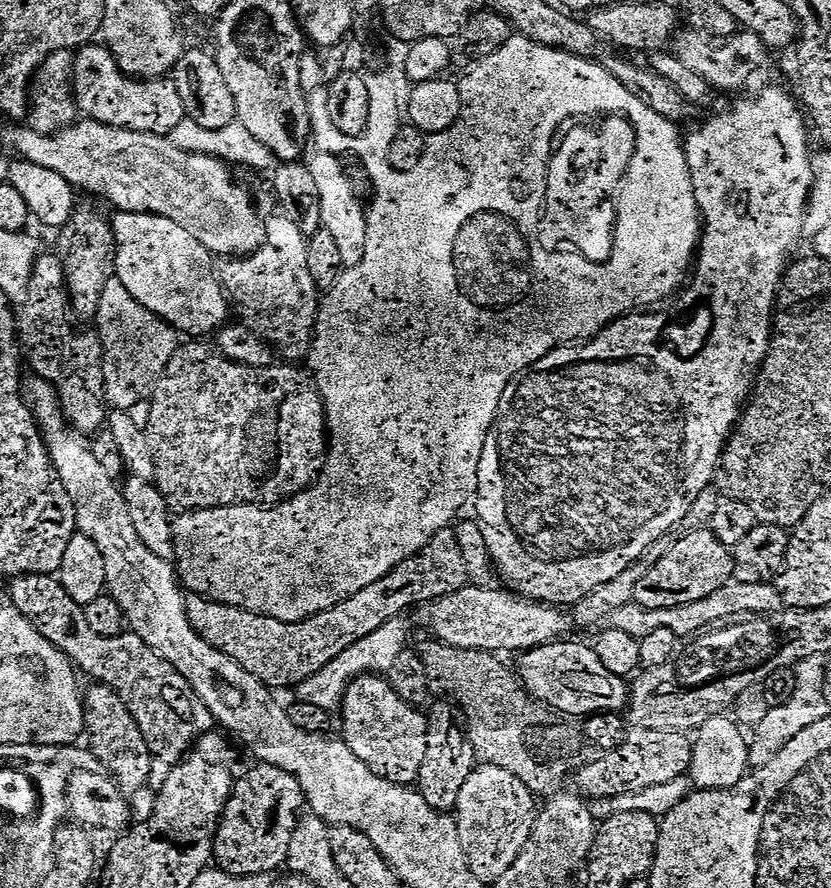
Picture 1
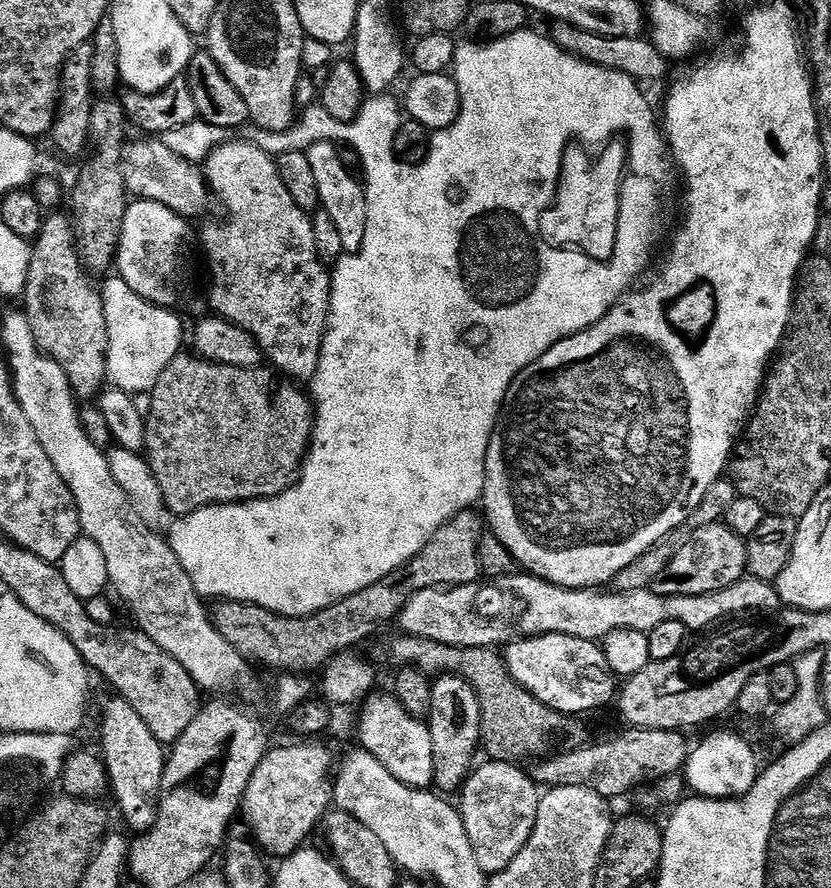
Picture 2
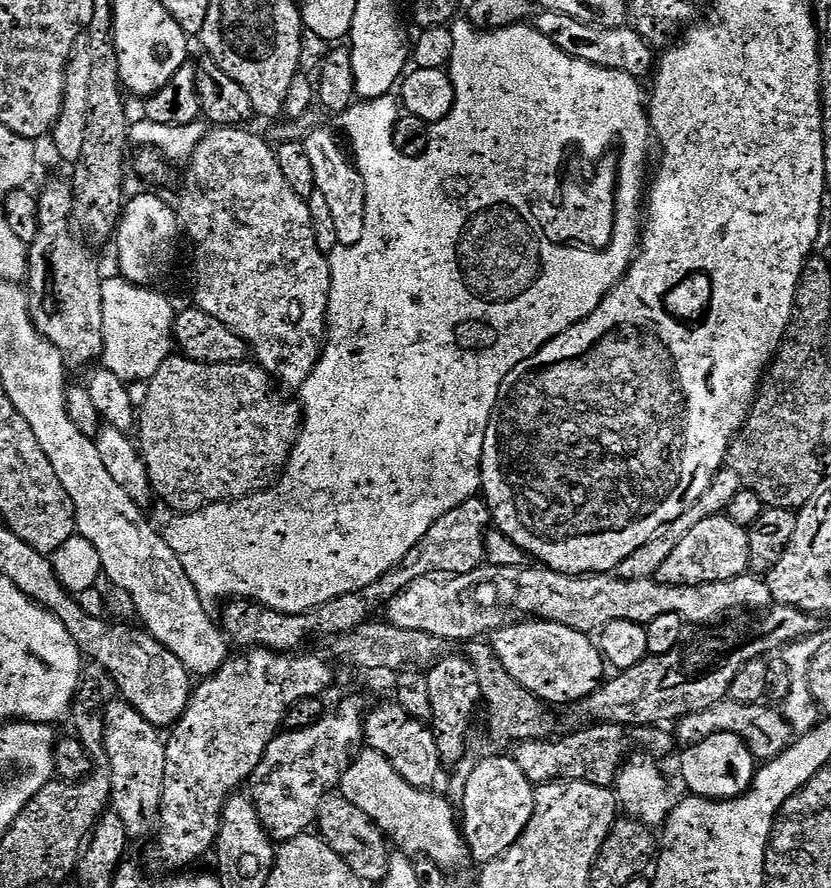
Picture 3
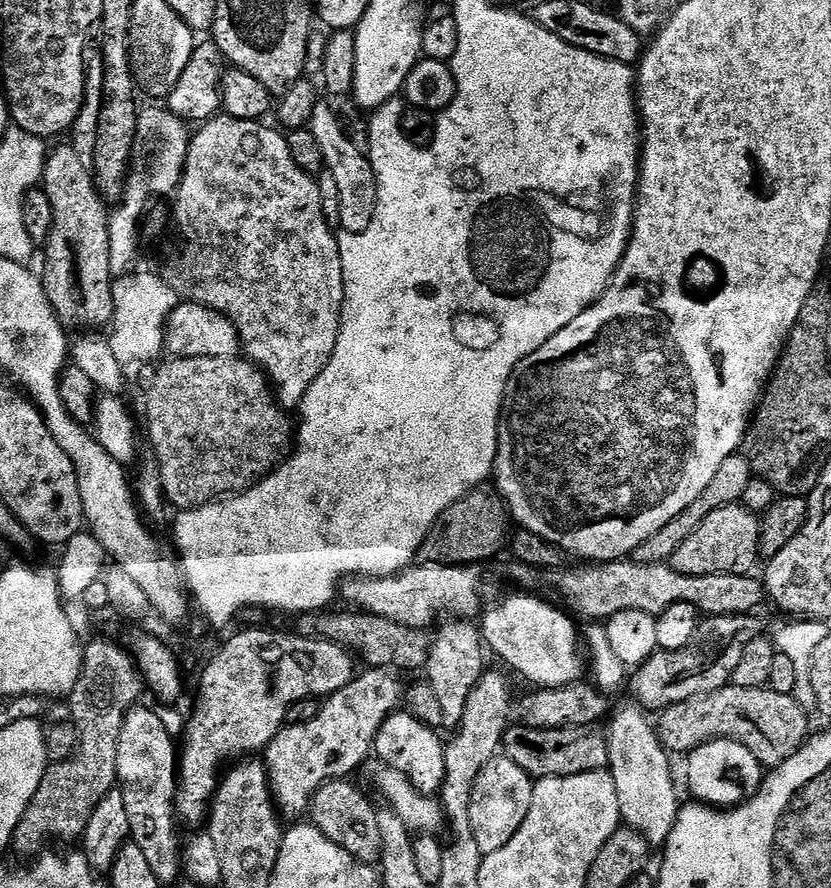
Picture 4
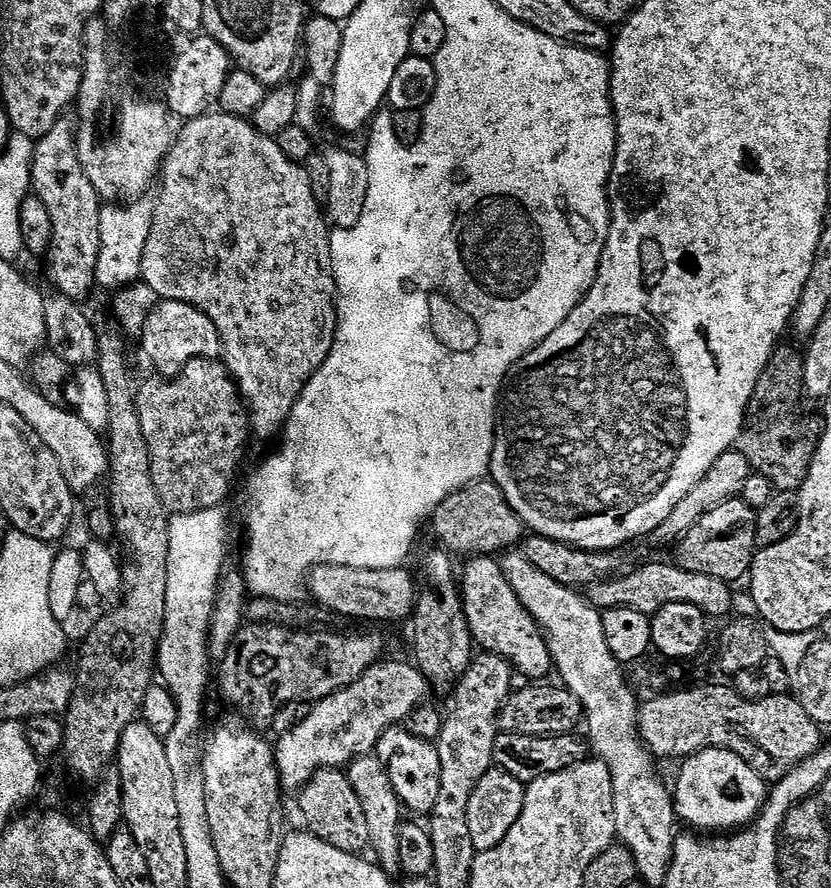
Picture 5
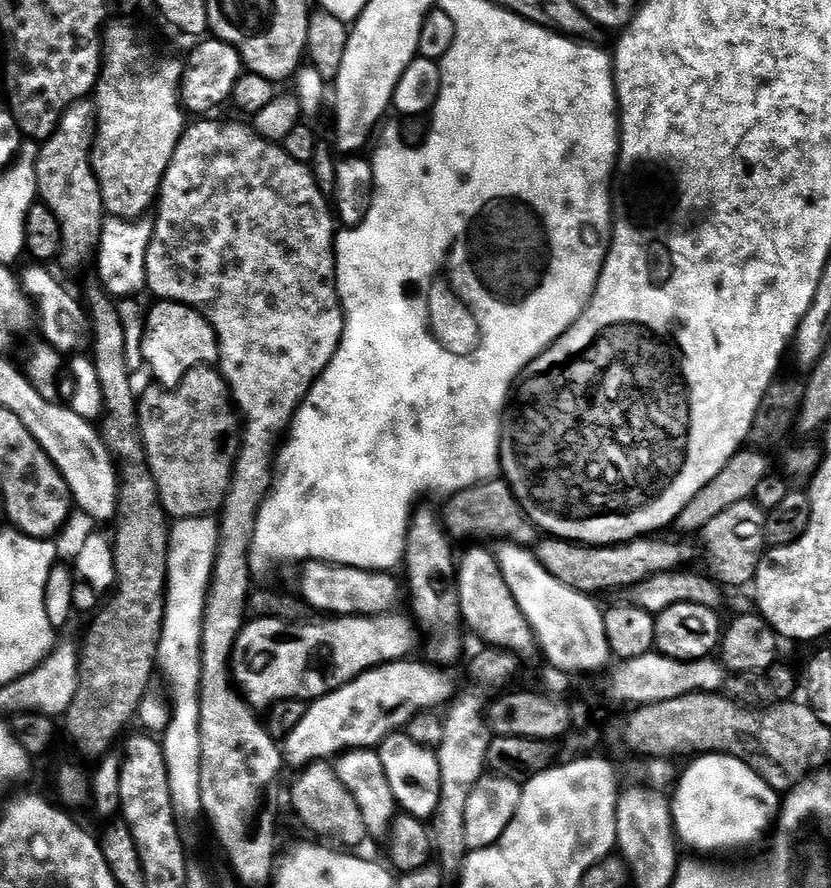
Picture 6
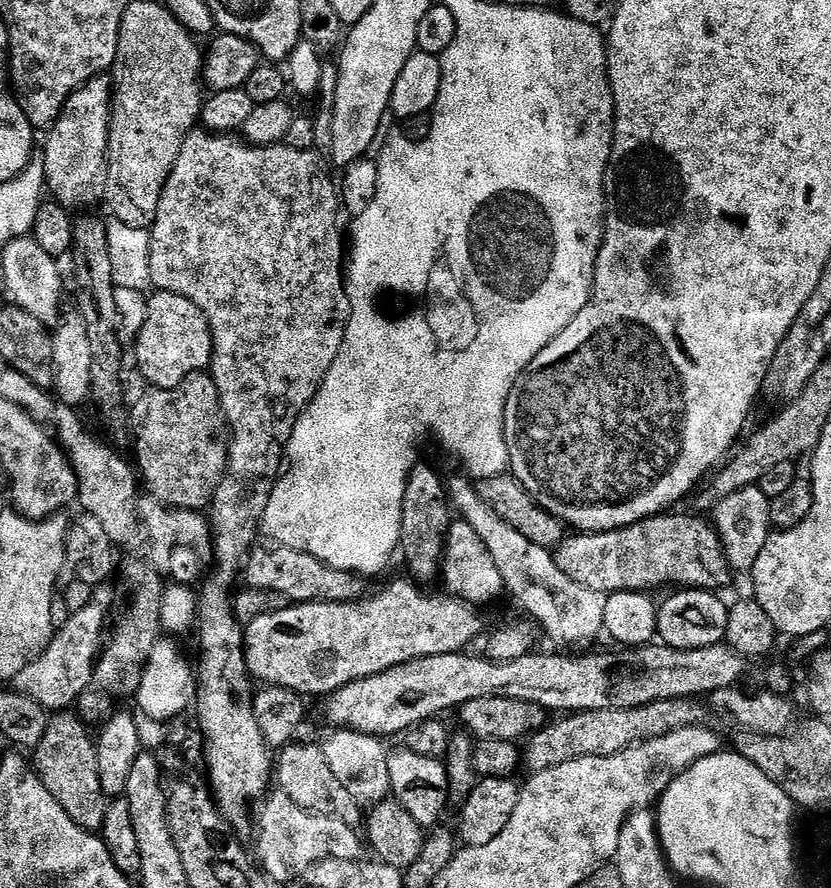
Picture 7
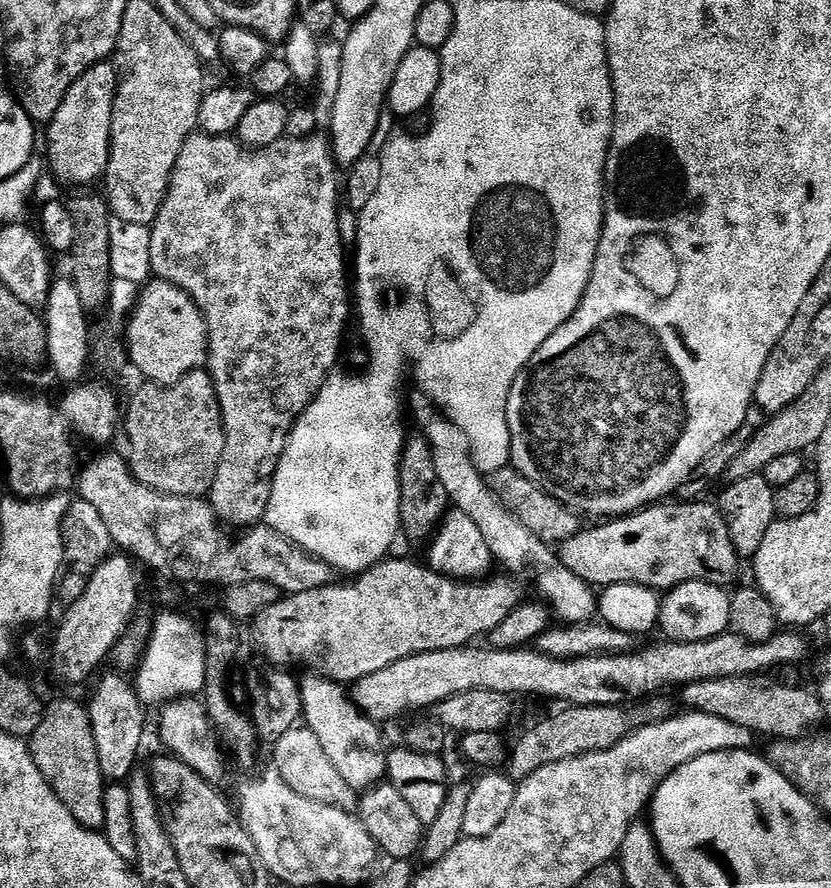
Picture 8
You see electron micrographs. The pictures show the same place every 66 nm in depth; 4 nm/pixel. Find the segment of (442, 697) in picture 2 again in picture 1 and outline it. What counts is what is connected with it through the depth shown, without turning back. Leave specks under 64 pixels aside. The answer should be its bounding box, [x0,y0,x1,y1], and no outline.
[418,698,478,814]

